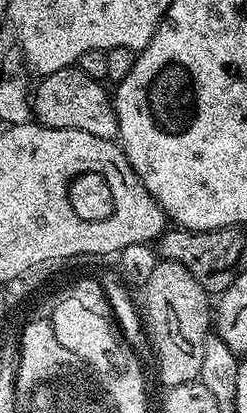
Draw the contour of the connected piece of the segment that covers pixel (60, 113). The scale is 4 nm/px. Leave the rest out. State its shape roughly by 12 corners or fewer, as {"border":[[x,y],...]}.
{"border":[[77,67],[33,89],[33,117],[118,138],[113,97]]}

